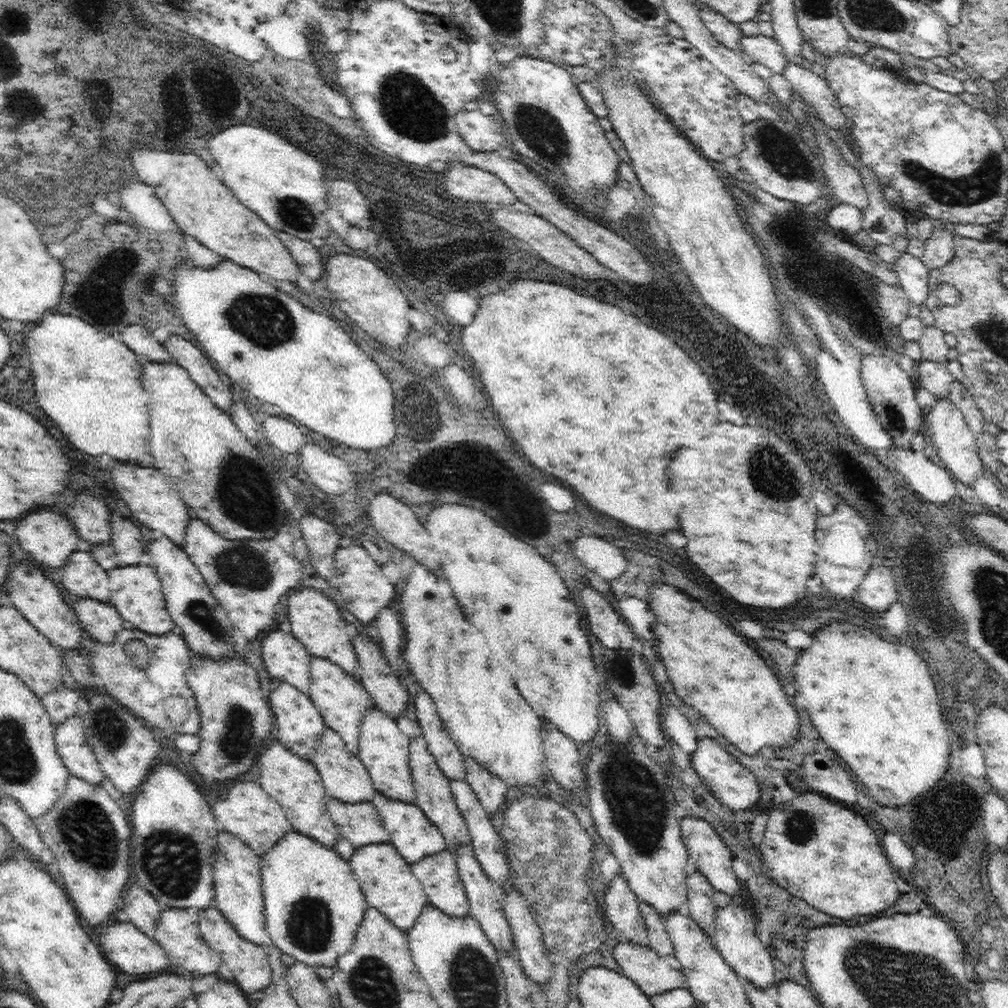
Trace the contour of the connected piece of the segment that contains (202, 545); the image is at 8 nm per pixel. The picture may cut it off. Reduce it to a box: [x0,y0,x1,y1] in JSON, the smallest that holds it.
[184,519,304,641]

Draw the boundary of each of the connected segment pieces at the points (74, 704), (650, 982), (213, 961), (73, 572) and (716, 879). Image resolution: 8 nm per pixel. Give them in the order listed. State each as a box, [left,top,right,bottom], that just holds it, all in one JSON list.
[[42,686,80,729],[613,941,684,999],[154,908,221,976],[62,549,112,604],[679,815,740,899]]

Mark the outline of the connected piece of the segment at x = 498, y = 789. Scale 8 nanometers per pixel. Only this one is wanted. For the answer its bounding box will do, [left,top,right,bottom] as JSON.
[464,758,508,821]

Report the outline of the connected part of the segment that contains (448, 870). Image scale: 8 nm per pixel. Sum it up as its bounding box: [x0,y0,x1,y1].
[411,850,469,918]

